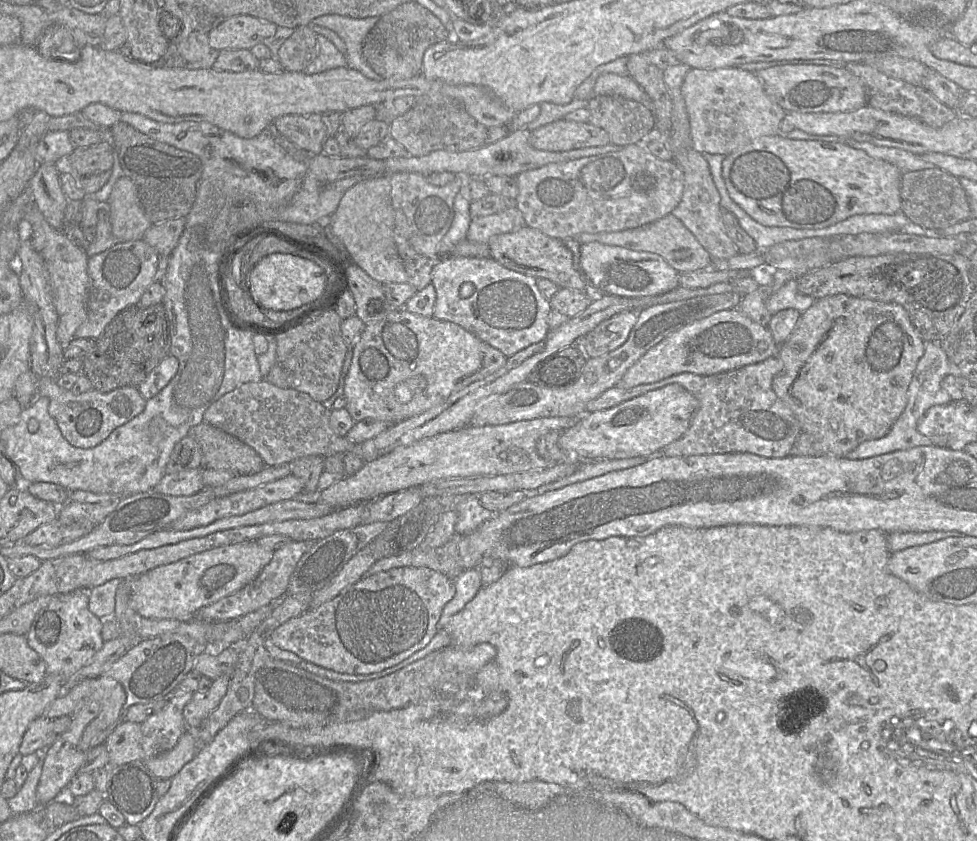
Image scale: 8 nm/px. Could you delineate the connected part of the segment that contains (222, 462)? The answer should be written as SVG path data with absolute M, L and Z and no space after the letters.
M206 422L190 428L188 435L200 445L205 468L247 476L265 467L263 459L252 447Z

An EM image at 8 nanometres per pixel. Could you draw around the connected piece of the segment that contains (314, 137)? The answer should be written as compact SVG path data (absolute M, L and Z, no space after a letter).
M320 114L282 116L273 122L273 128L307 154L323 153L328 134Z

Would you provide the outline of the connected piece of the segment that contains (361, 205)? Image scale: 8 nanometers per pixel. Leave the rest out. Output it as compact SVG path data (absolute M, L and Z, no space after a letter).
M389 176L366 179L347 190L330 218L332 232L345 246L352 262L379 283L408 283L394 241L394 223Z

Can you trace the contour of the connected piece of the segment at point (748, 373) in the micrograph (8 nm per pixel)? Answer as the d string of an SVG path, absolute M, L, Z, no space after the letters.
M776 355L756 364L710 376L681 373L633 388L616 385L589 401L586 410L606 410L649 391L678 384L697 399L698 407L683 436L661 450L663 457L750 453L766 458L786 458L790 456L802 430L795 415L772 389L772 381L782 367L783 363Z

